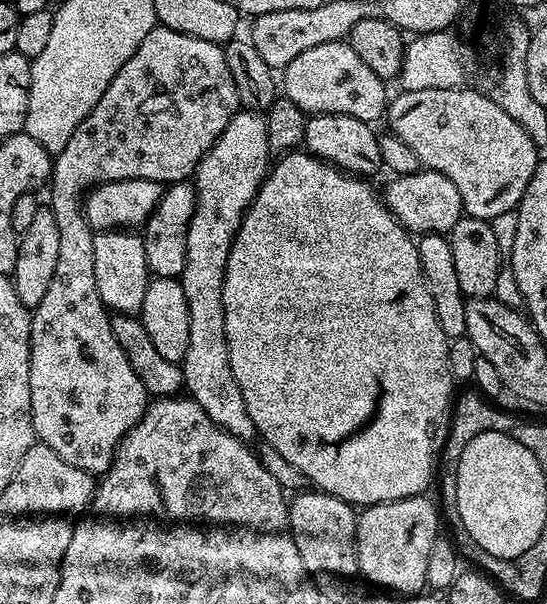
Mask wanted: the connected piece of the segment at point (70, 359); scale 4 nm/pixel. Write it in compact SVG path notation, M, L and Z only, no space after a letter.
M159 24L154 27L152 32L148 32L148 36L144 36L140 48L136 48L136 52L132 52L132 56L128 56L128 64L124 64L124 68L120 68L120 72L116 72L116 76L108 84L104 96L100 96L100 104L96 104L96 108L92 108L89 116L80 120L80 128L76 128L76 132L72 132L72 137L69 138L64 152L53 155L52 173L48 186L48 191L50 190L48 208L56 216L56 228L60 232L60 256L56 259L56 272L52 276L52 284L48 284L48 292L44 295L44 300L40 300L40 304L32 311L28 384L32 392L32 424L37 441L44 443L48 448L52 448L52 452L56 452L56 456L61 456L64 460L68 460L68 464L72 464L84 472L101 476L110 469L118 445L122 443L122 437L129 433L132 427L142 419L148 405L148 395L144 384L140 380L140 376L136 376L136 372L132 372L132 364L128 364L128 356L124 356L124 348L120 348L116 336L112 336L111 315L100 300L100 292L96 292L96 268L92 265L92 240L95 231L86 217L84 195L88 188L121 178L143 178L163 184L187 181L193 175L194 169L200 164L200 160L208 152L208 148L212 148L212 144L216 144L220 132L224 132L224 128L228 128L228 120L232 120L232 116L237 114L239 109L236 80L232 80L232 72L228 68L225 49L217 42L200 40L196 36L181 34L172 28Z

